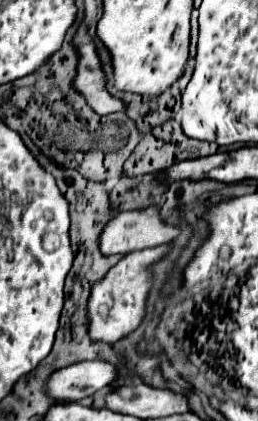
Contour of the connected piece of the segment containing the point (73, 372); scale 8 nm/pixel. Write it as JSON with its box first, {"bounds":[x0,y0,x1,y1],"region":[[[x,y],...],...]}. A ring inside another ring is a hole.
{"bounds":[44,362,116,402],"region":[[[76,362],[52,372],[48,382],[44,384],[44,392],[54,400],[78,402],[86,396],[92,396],[96,390],[106,388],[114,380],[116,368],[108,362]]]}

